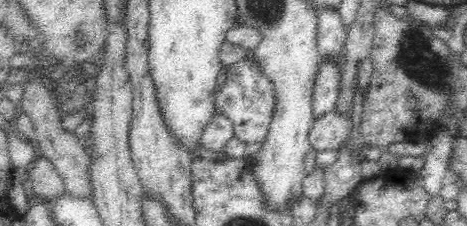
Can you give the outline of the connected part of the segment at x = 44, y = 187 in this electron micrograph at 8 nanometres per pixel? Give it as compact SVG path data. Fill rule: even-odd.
M38 155L28 169L32 181L33 198L55 198L64 193L64 183L54 165L44 156Z

